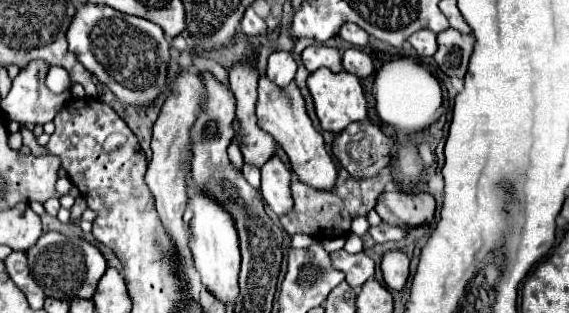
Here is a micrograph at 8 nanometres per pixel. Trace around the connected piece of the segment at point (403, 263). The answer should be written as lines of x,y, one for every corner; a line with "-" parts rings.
401,250
387,252
383,254
381,270
383,270
383,280
387,288
403,292
407,278
409,278
409,258

